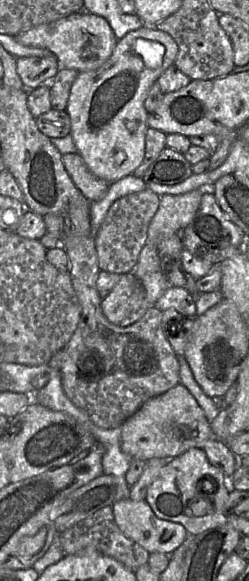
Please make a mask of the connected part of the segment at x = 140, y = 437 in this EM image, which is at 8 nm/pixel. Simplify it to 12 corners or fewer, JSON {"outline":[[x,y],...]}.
{"outline":[[181,384],[121,426],[132,459],[177,457],[214,438]]}

